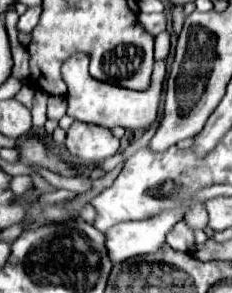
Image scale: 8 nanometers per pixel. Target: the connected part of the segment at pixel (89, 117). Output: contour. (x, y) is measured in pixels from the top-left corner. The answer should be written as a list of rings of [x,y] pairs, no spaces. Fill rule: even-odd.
[[[74,53],[68,57],[62,65],[62,79],[68,85],[66,101],[68,101],[68,115],[76,121],[90,123],[90,125],[102,125],[102,127],[128,127],[128,129],[148,129],[150,123],[158,117],[158,105],[160,105],[160,93],[162,83],[166,75],[166,63],[158,61],[154,63],[152,83],[144,91],[132,91],[126,87],[118,87],[112,83],[102,83],[88,73],[88,53]]]

